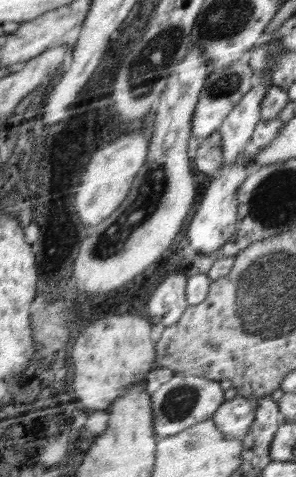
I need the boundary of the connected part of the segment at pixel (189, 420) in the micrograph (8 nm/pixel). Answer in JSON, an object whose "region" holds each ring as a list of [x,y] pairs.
{"region":[[[178,373],[158,387],[151,394],[150,401],[154,433],[157,439],[162,439],[166,436],[177,435],[178,432],[185,431],[186,428],[212,419],[214,413],[225,402],[225,398],[223,398],[223,388],[219,386],[219,382],[213,382],[203,376]]]}

